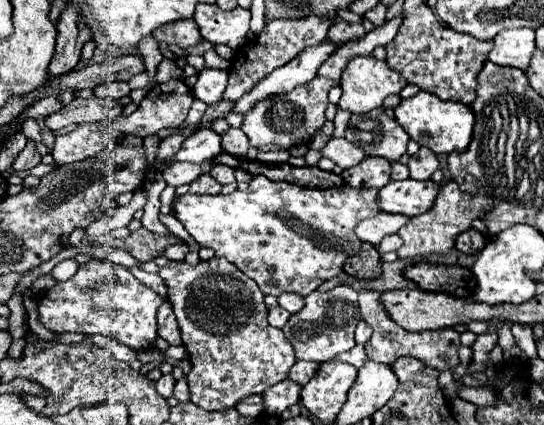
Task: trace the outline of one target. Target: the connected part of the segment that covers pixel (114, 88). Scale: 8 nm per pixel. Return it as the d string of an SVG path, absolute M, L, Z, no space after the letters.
M112 81L112 83L102 83L94 89L94 95L98 97L110 97L110 99L122 99L130 93L130 85L122 81Z

